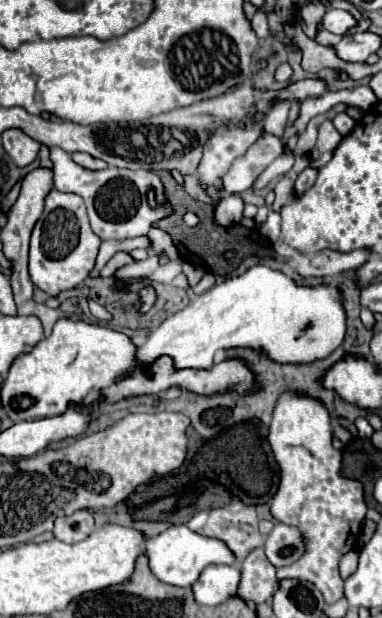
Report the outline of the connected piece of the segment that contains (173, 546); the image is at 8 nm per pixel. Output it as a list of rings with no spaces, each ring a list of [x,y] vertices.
[[[175,525],[155,537],[149,537],[145,541],[145,549],[147,549],[151,573],[159,581],[163,581],[167,585],[175,585],[175,587],[191,587],[197,581],[203,567],[207,567],[207,565],[213,565],[213,563],[233,565],[235,563],[235,557],[231,557],[231,551],[227,549],[227,545],[223,545],[223,541],[197,535],[197,533],[189,531],[185,525]]]

